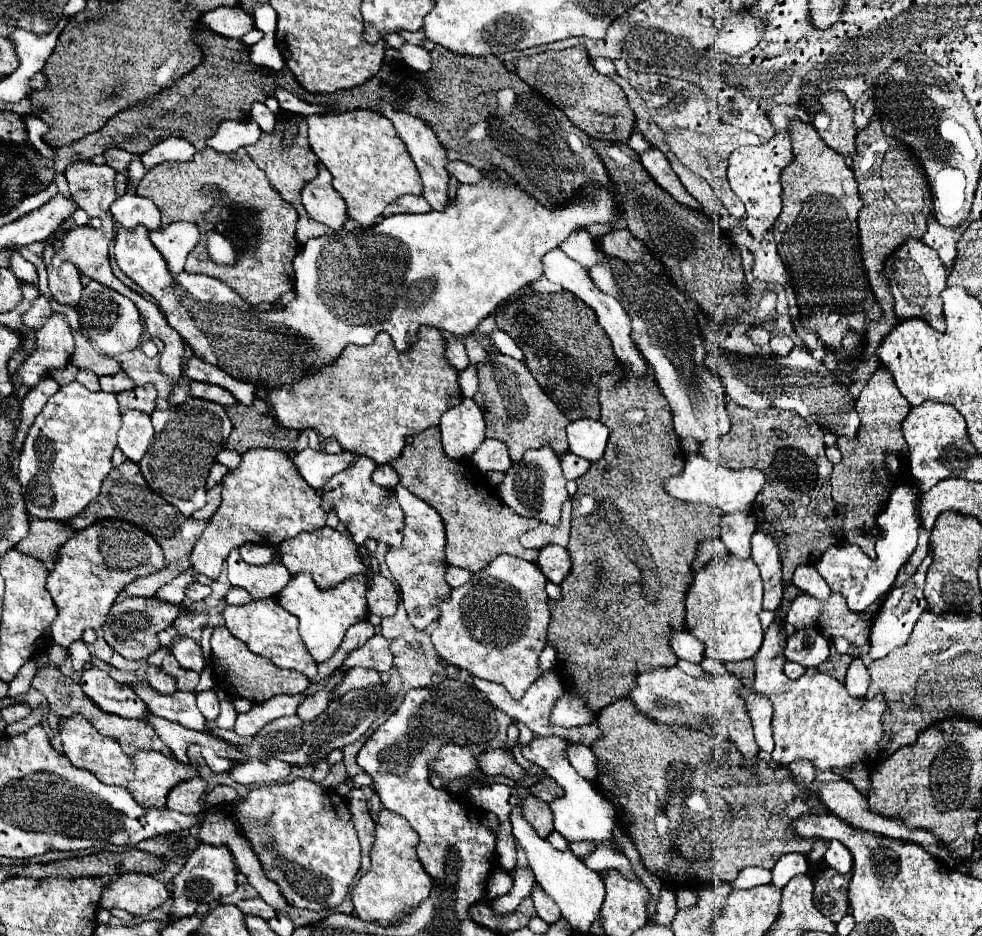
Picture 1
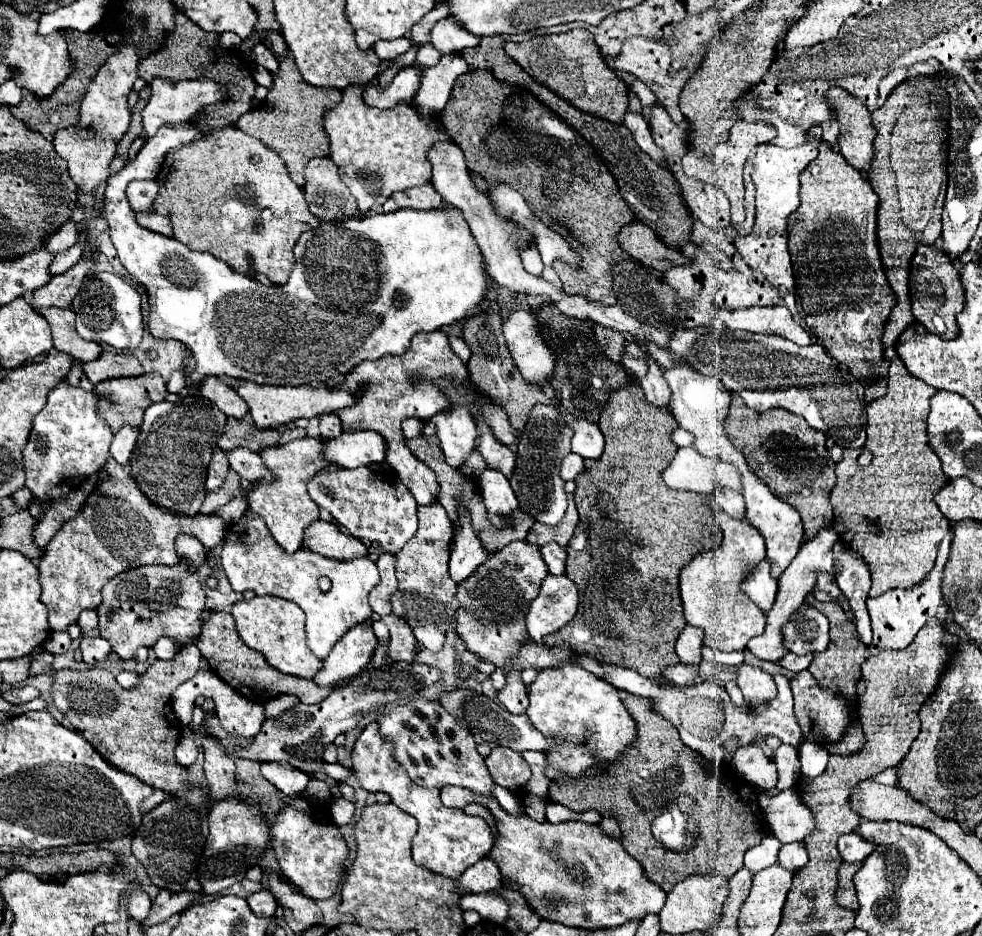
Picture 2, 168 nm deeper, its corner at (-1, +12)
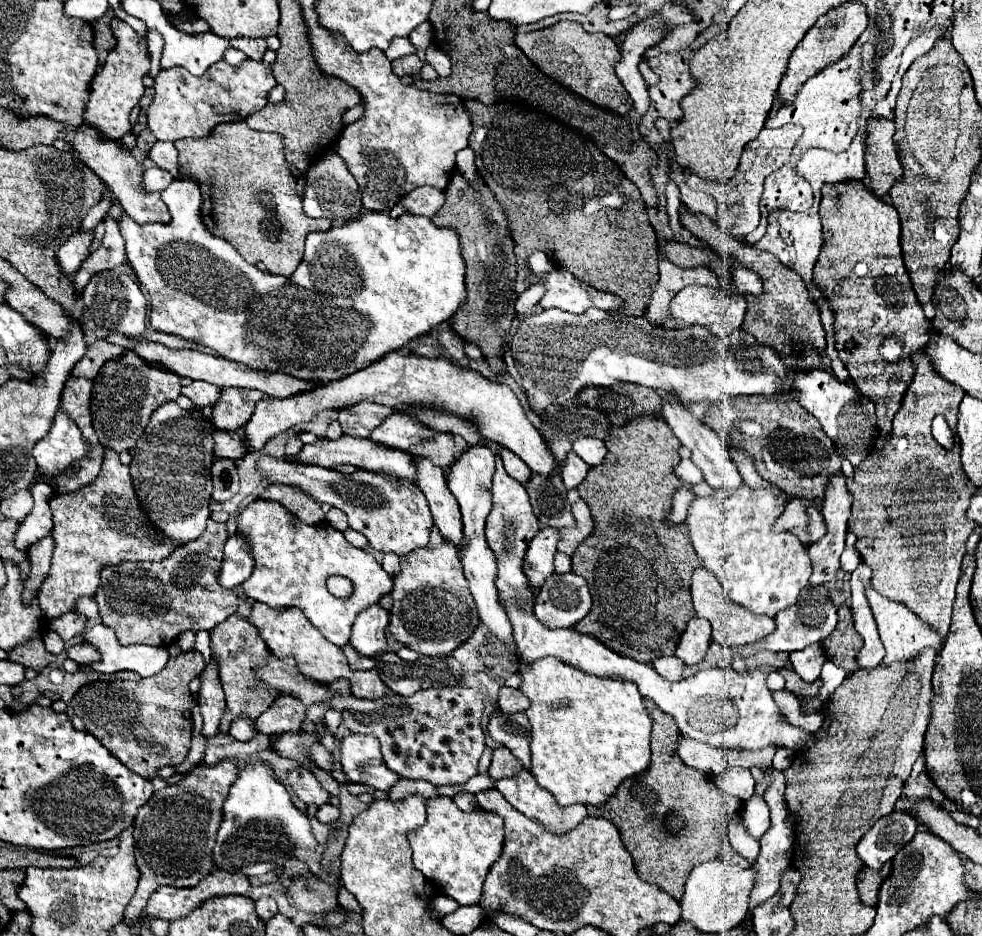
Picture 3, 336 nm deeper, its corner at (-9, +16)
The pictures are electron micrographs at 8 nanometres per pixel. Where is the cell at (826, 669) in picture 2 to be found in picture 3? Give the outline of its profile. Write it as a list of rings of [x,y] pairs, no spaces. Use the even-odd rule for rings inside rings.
[[[839,606],[839,624],[835,632],[827,640],[823,640],[823,650],[827,660],[833,664],[845,668],[847,672],[855,672],[857,666],[857,654],[863,644],[863,638],[859,632],[855,632],[853,626],[853,612],[849,606]]]

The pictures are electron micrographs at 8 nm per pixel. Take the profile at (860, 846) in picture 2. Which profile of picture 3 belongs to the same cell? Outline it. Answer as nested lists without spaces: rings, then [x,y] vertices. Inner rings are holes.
[[[893,810],[857,842],[857,856],[865,862],[865,866],[881,868],[913,838],[915,830],[917,822],[907,812]]]

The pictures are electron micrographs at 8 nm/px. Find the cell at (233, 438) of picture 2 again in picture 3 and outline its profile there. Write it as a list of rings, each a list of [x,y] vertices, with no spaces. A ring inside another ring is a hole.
[[[243,428],[235,430],[235,432],[215,432],[215,454],[221,458],[231,458],[231,460],[239,460],[247,454],[247,446],[245,446],[245,436],[243,436]]]

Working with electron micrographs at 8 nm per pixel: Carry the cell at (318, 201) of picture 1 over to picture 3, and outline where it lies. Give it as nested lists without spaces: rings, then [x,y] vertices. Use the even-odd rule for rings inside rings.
[[[329,152],[323,158],[319,158],[307,174],[307,186],[305,186],[305,196],[303,196],[303,210],[311,218],[329,218],[329,220],[339,220],[343,218],[353,220],[361,214],[361,192],[359,186],[353,178],[353,174],[347,170],[345,160],[337,152]]]

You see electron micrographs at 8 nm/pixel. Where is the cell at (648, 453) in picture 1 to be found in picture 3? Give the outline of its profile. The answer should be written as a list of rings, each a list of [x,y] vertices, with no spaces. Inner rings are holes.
[[[651,414],[639,416],[623,426],[613,426],[607,438],[609,452],[603,464],[593,466],[587,472],[587,478],[577,486],[581,498],[591,508],[595,530],[577,546],[573,554],[573,572],[587,580],[593,608],[573,626],[573,630],[601,640],[617,654],[647,664],[661,656],[673,656],[675,644],[679,644],[679,636],[685,632],[687,622],[695,618],[689,584],[691,572],[701,566],[701,560],[691,544],[687,524],[669,526],[665,522],[671,514],[671,502],[677,488],[685,486],[673,472],[679,464],[679,446],[681,442],[669,424]]]

